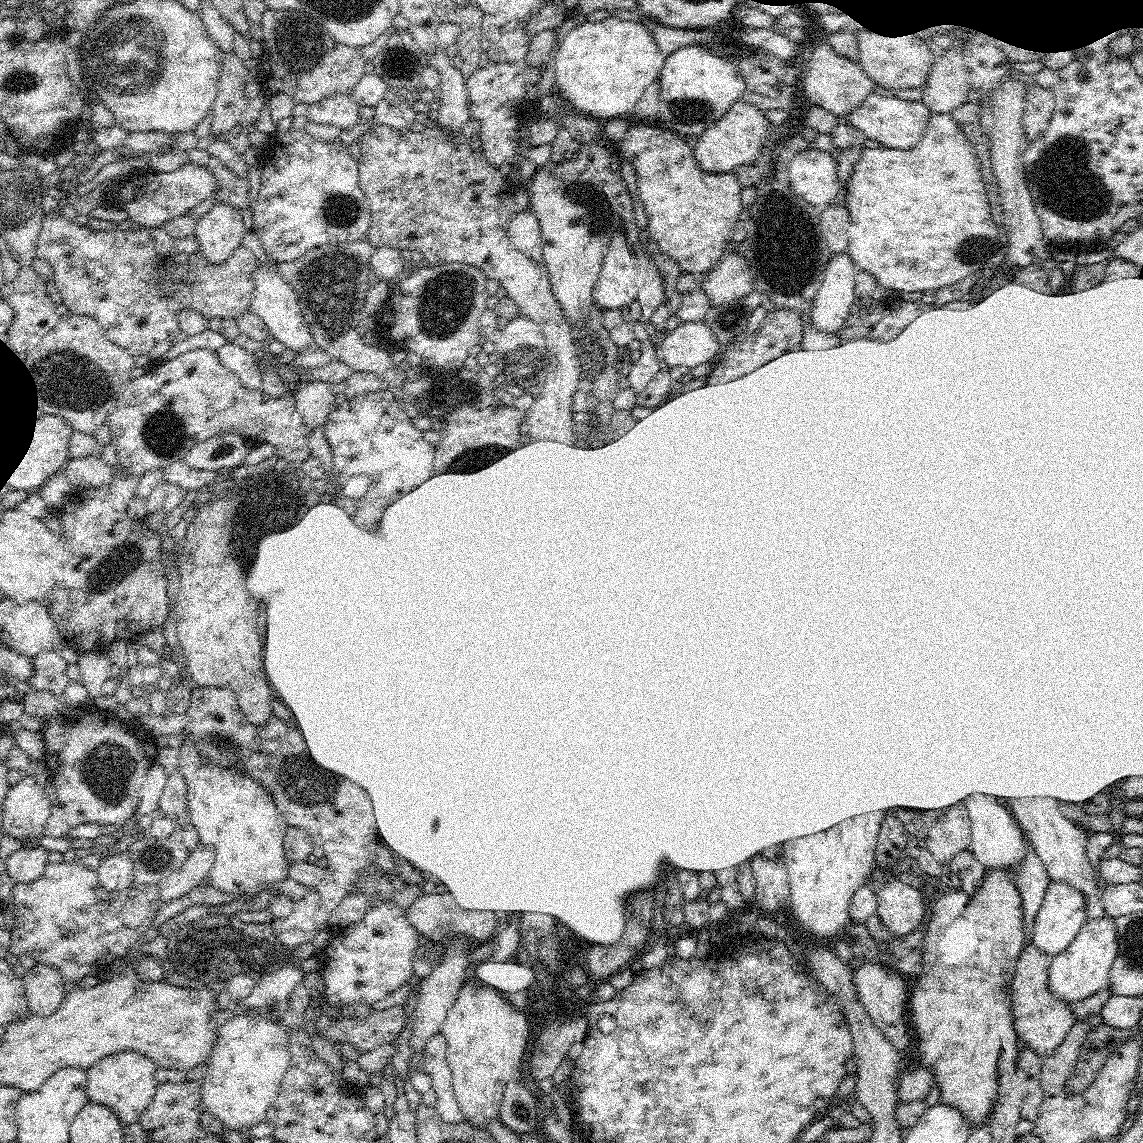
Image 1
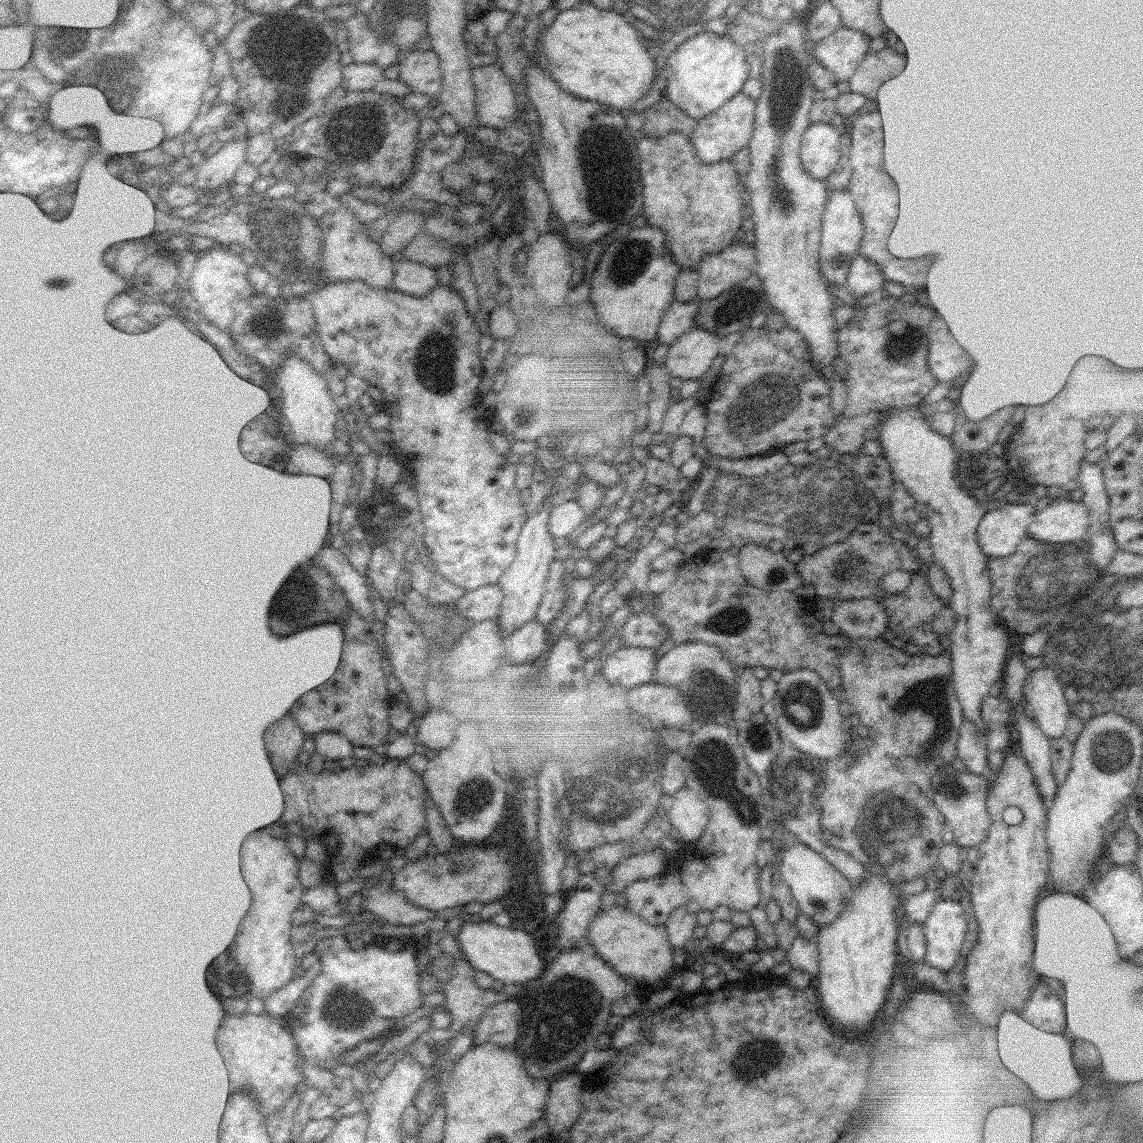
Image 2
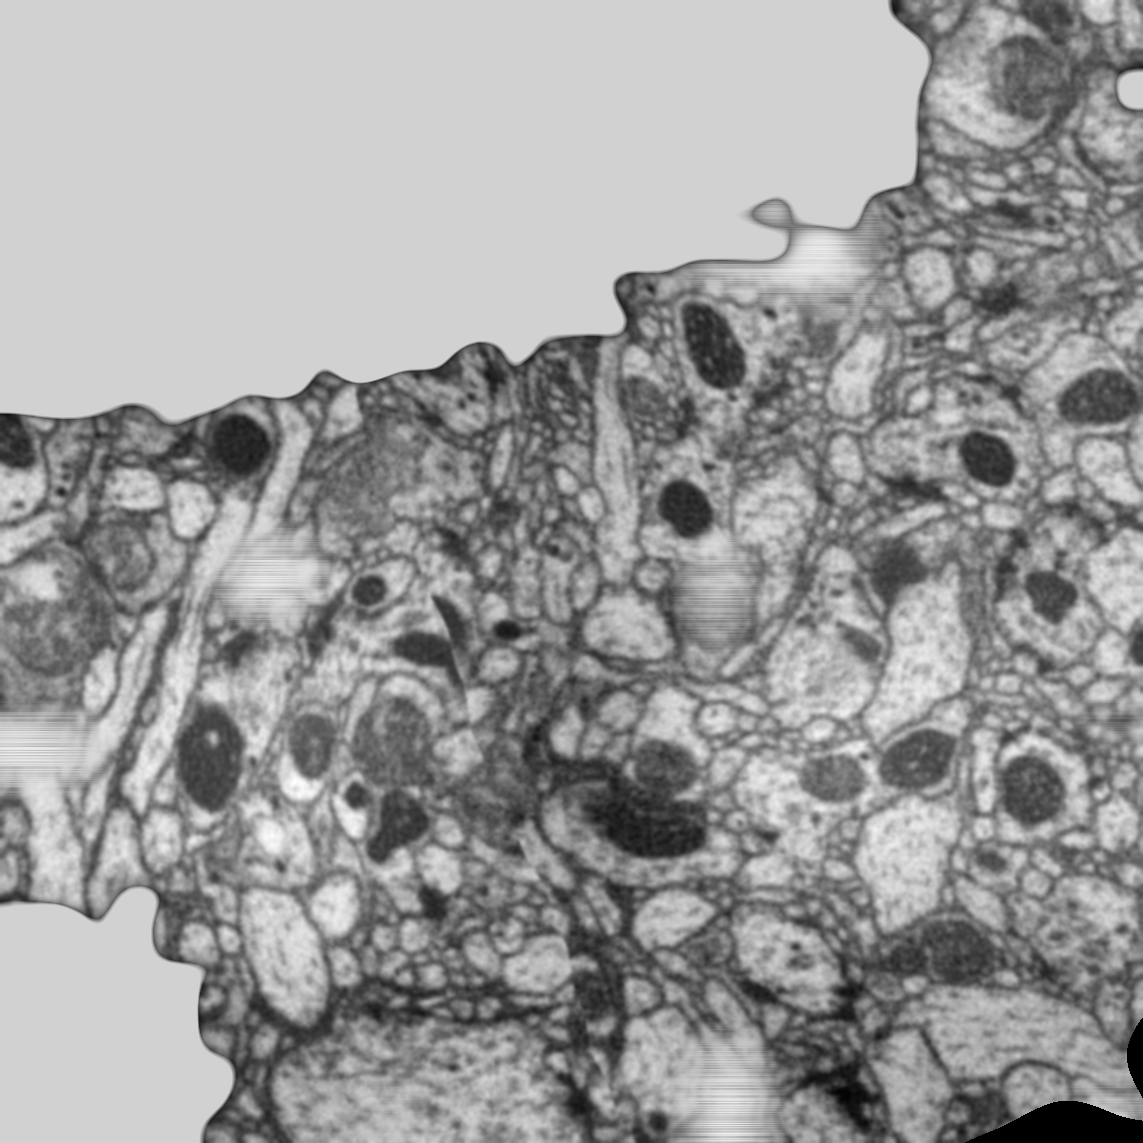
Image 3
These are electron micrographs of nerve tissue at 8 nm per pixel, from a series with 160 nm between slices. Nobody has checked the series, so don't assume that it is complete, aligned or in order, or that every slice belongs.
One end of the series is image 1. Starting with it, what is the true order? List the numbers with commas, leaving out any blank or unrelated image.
1, 3, 2

